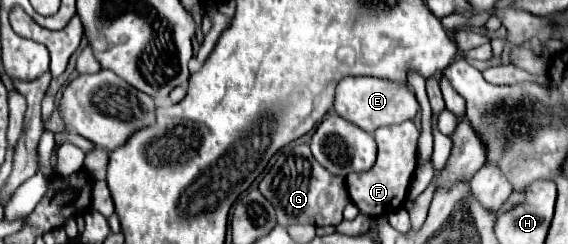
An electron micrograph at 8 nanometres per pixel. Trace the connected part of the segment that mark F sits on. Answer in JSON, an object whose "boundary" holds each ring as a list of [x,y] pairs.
{"boundary":[[[406,121],[402,125],[388,125],[376,129],[374,137],[378,143],[378,159],[370,171],[364,173],[350,173],[346,177],[346,187],[350,199],[356,203],[360,213],[378,217],[384,213],[392,213],[402,207],[402,201],[406,199],[406,191],[412,179],[412,173],[416,169],[416,143],[418,143],[418,129],[412,121]]]}

